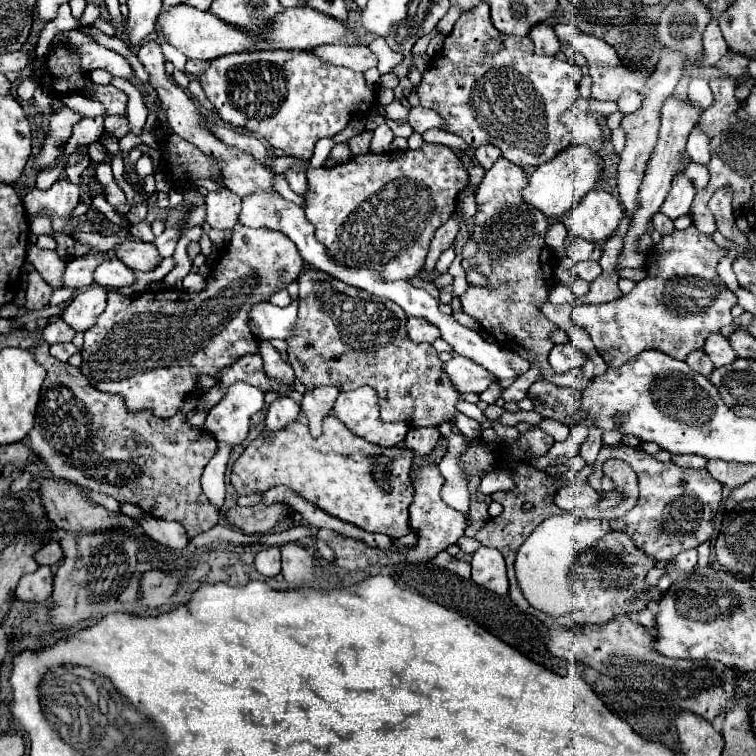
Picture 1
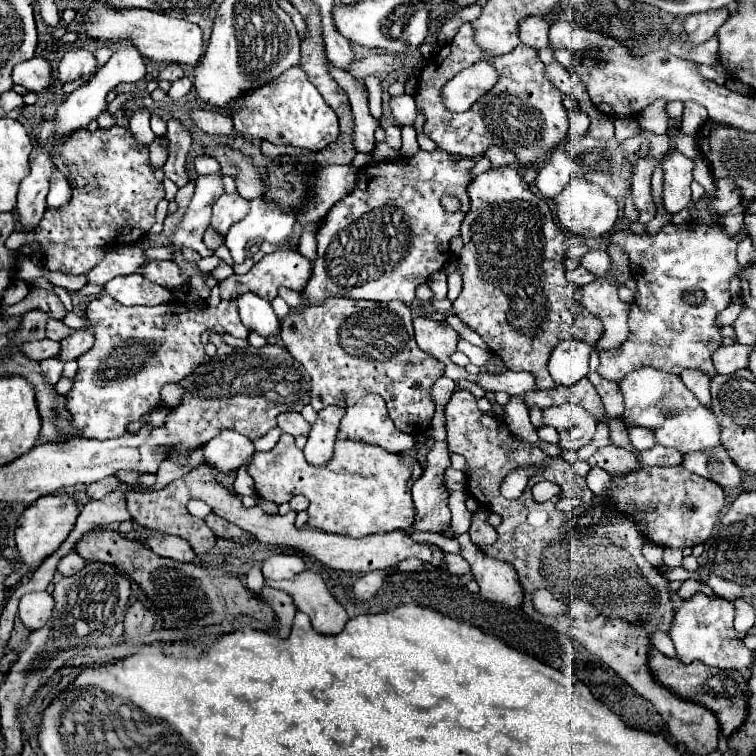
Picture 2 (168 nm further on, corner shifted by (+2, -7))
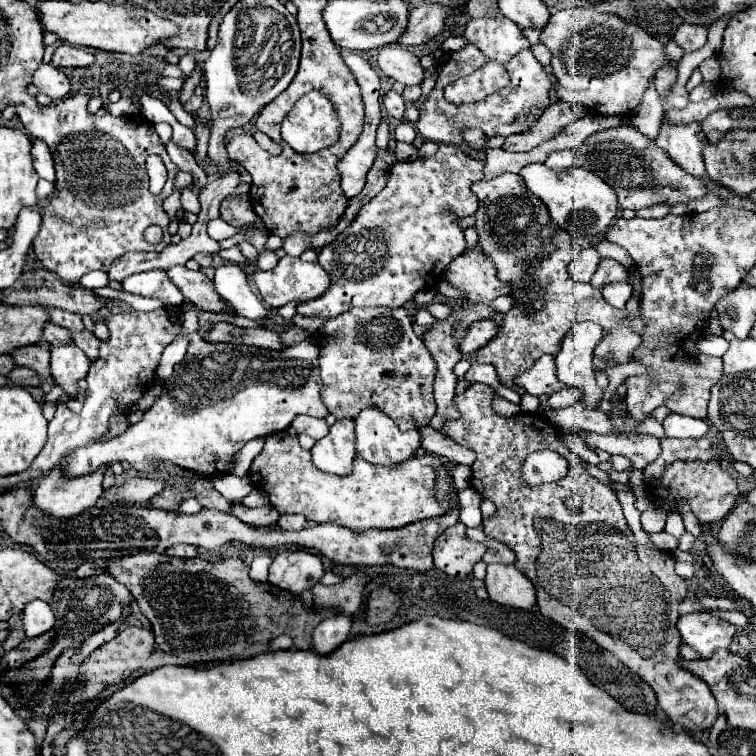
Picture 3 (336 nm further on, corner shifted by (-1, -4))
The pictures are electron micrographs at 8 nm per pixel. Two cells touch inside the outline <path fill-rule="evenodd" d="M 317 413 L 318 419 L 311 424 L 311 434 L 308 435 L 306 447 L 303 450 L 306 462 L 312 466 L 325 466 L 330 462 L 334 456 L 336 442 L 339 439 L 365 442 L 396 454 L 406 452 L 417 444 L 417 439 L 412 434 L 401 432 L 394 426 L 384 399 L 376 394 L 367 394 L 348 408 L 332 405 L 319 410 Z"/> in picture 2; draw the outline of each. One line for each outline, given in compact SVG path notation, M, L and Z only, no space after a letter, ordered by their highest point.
M367 394L367 396L361 397L355 404L345 408L345 410L346 415L342 417L339 427L339 439L365 442L396 454L406 452L406 450L410 450L417 444L417 439L412 434L401 432L394 426L388 414L386 403L381 396Z
M332 405L317 413L318 419L311 424L311 434L308 435L303 453L308 464L318 467L325 466L334 456L340 423L346 410Z

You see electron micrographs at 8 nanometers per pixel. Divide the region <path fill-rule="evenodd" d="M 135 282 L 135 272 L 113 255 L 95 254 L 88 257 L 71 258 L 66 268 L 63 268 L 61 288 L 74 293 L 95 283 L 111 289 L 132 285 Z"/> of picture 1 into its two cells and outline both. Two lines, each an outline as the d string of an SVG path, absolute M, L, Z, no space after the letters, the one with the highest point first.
M98 252L88 257L71 258L66 268L63 268L61 288L77 293L91 286L94 283L94 268L106 258L108 255Z
M110 255L94 268L93 279L95 284L108 287L109 290L118 289L132 285L135 282L135 272L116 256Z

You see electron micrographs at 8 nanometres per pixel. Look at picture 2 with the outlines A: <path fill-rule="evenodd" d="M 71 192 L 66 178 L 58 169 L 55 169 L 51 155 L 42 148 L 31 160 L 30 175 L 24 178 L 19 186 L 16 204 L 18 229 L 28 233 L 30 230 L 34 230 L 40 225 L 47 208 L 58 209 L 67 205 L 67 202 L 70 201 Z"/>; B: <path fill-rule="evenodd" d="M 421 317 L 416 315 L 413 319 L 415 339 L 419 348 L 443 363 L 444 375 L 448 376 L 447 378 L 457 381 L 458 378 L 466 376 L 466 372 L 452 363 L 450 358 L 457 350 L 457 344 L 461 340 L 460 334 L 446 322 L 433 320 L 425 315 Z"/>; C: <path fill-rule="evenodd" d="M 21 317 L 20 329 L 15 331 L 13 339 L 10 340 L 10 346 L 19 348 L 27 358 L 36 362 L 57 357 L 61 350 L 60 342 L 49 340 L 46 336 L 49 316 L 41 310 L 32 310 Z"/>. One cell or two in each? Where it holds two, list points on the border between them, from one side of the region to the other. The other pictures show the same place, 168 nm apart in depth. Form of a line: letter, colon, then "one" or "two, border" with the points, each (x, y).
A: two, border (54, 168), (47, 178), (47, 207)
B: one
C: two, border (47, 337), (24, 341), (17, 347)

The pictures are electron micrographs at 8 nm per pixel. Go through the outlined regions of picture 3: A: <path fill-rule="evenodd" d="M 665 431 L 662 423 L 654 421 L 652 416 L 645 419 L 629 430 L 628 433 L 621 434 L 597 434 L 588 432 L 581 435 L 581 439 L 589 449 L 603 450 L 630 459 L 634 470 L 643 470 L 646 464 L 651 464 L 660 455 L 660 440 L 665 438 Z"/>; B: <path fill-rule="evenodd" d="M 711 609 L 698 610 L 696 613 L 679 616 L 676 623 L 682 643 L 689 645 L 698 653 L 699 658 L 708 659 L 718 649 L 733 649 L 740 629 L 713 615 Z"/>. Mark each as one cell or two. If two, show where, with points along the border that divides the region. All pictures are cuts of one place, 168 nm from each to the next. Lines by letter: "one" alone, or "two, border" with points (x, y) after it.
A: two, border (627, 433), (647, 433), (659, 440)
B: one

